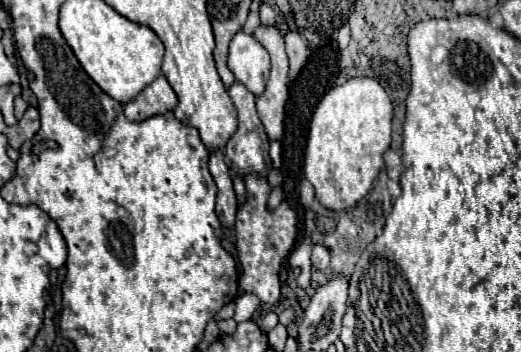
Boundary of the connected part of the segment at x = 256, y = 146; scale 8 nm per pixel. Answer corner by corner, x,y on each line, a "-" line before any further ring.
234,82
230,86
230,98
238,110
238,130
230,136
228,144
224,146
224,154
230,162
230,168
238,174
238,176
246,176
246,174
262,174
262,178
268,176
270,170
270,156
268,156
268,136
264,132
264,128
260,128
260,118
256,114
256,96
250,94
246,90
244,84

